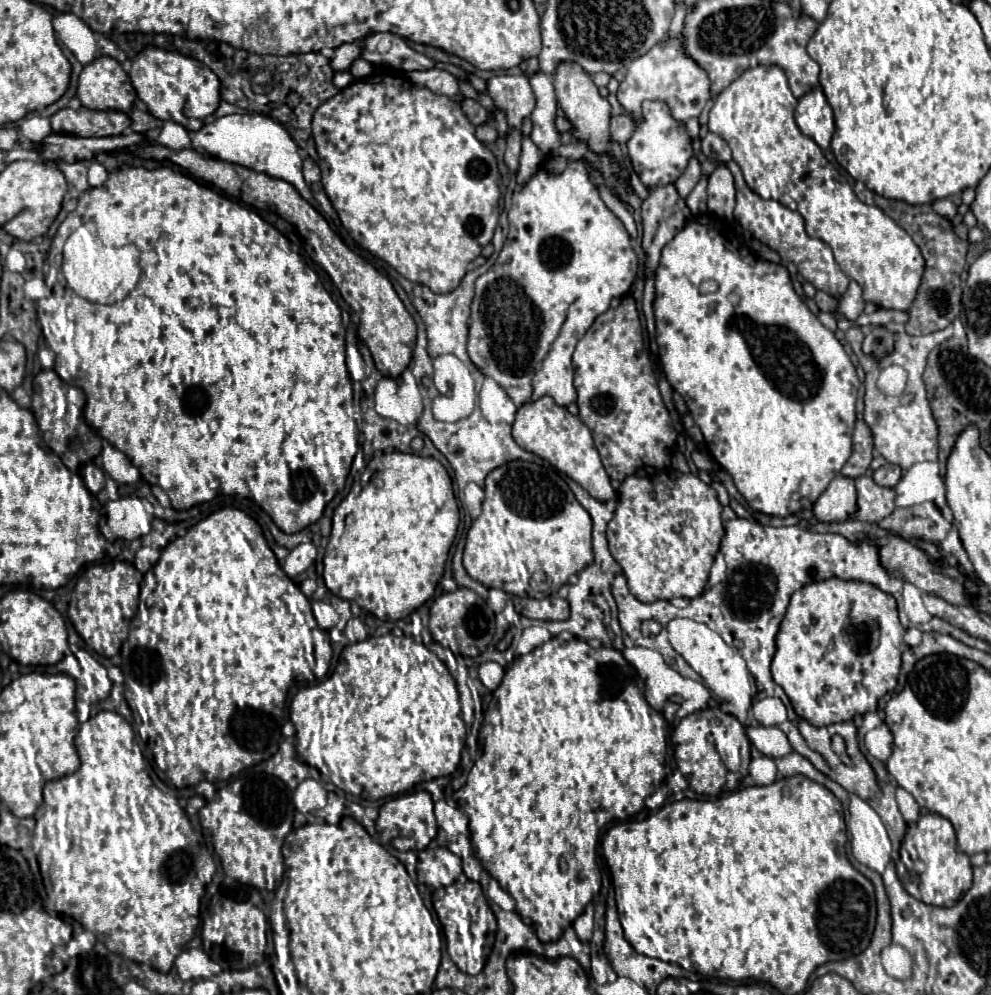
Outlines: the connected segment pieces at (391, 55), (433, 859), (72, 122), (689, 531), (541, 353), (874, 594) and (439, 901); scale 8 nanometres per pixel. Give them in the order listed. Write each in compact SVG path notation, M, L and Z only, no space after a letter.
M372 34L362 40L362 58L366 58L372 64L390 66L396 70L412 72L412 70L432 70L436 68L436 62L426 58L424 54L412 50L400 36L394 34Z
M430 846L418 852L417 874L419 883L434 889L450 886L462 874L462 862L448 848Z
M64 108L52 118L52 132L76 134L76 136L116 136L130 126L130 118L120 110L88 110L88 108Z
M662 470L656 476L628 476L618 490L618 508L608 522L606 538L610 554L622 566L630 592L642 602L672 600L678 596L696 598L704 592L710 566L722 540L722 506L716 490L704 484L696 474L682 474L678 470Z
M582 160L570 162L566 170L560 174L552 174L548 172L548 168L538 168L532 174L532 178L522 186L522 190L512 196L508 222L510 232L496 264L492 266L492 270L488 270L484 276L476 280L468 354L478 366L478 370L484 376L494 378L514 400L516 406L522 406L532 398L538 400L542 396L552 396L560 406L568 406L576 402L576 390L572 386L574 350L550 348L566 318L566 308L574 300L578 300L580 294L590 292L590 326L592 326L592 322L610 308L612 298L620 298L630 290L638 272L638 258L630 244L630 234L626 232L622 220L602 202Z
M828 578L828 580L820 580L820 582L812 582L806 584L804 588L800 588L798 592L792 594L792 600L788 604L788 612L782 620L782 630L776 636L776 654L772 658L772 676L774 682L780 684L784 688L784 692L788 694L796 714L800 718L804 718L806 722L814 724L814 726L828 726L828 724L836 724L836 722L846 722L852 720L856 714L864 714L864 712L874 712L878 706L878 700L888 692L896 688L896 678L898 678L898 670L900 670L900 656L906 650L906 642L904 642L904 632L906 628L900 624L898 620L898 606L892 594L882 592L880 588L876 588L874 584L868 582L858 582L858 580L842 580L842 578Z
M456 881L434 898L434 910L442 924L447 954L466 974L480 974L496 938L496 918L478 882Z

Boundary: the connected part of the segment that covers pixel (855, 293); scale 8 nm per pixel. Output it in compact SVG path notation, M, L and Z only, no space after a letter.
M852 280L850 282L850 286L848 286L848 290L844 292L844 296L840 298L840 304L838 304L838 308L840 308L840 312L848 318L848 320L856 320L862 312L864 312L864 298L862 298L862 288Z

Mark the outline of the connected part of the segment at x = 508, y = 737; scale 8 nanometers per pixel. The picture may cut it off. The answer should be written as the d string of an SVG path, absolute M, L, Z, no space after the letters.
M554 636L546 644L534 648L530 654L518 656L506 668L504 680L492 694L492 700L488 704L479 731L479 741L483 743L482 751L474 760L466 784L454 794L454 800L458 808L464 814L468 814L470 840L475 856L480 858L480 862L486 866L490 876L496 878L500 886L516 900L516 912L520 916L530 918L542 942L556 940L564 932L564 928L568 928L574 922L574 918L584 912L586 904L592 900L600 882L600 874L596 868L596 846L598 846L600 830L610 822L622 822L638 814L644 806L644 800L650 794L654 794L654 790L665 781L667 733L664 716L650 708L650 704L644 698L644 688L638 682L638 674L634 672L634 668L630 668L630 662L626 662L622 652L612 646L592 648L586 640L576 636L568 640Z

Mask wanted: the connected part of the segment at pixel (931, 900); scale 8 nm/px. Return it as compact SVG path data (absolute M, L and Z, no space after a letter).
M924 812L916 824L908 826L900 859L896 863L897 876L916 900L930 906L950 908L972 888L972 864L966 854L956 848L956 834L952 824L936 814Z

